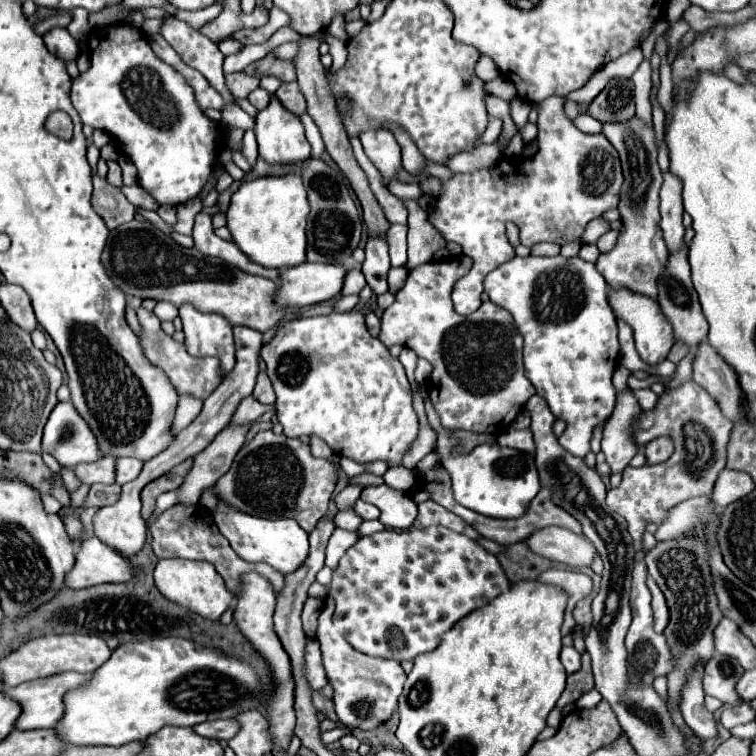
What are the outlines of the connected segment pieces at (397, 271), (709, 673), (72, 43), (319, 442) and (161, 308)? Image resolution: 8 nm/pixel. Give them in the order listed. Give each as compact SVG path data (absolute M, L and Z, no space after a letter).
M405 267L391 268L388 273L389 292L396 294L405 284L409 271Z
M715 653L711 661L705 663L703 691L711 697L717 697L723 703L737 703L739 697L735 693L735 685L741 679L745 669L737 663L737 659L729 655Z
M51 29L49 33L43 35L43 41L47 45L47 49L59 57L61 61L75 61L79 57L79 45L77 41L69 35L67 29Z
M315 437L311 439L311 453L315 457L325 457L325 459L329 459L333 455L333 451L329 449L329 445L323 439L315 439Z
M158 302L154 308L154 313L163 321L173 321L178 316L178 309L169 302Z

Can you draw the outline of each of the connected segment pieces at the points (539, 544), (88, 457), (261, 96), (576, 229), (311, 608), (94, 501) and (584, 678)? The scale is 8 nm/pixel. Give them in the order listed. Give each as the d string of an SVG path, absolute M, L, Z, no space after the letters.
M545 527L535 531L535 535L531 535L527 539L527 545L551 559L551 561L561 561L565 565L571 567L591 567L597 549L593 547L593 543L589 543L589 539L585 539L583 535L577 535L569 529L563 527Z
M59 401L43 429L43 453L51 453L63 467L97 461L101 455L89 425L71 401Z
M261 87L253 89L253 93L249 93L249 97L247 97L247 101L249 101L255 109L267 107L267 105L269 105L269 99L271 99L271 93L267 93L267 91L261 89Z
M549 97L539 105L539 151L533 159L503 157L487 169L475 169L471 173L457 173L447 181L441 181L441 193L437 197L435 209L427 215L429 223L447 239L463 247L463 253L473 259L471 271L459 279L453 287L453 305L461 315L471 315L481 307L483 279L489 271L507 263L515 257L514 247L506 236L505 223L513 221L519 227L519 239L525 247L531 247L541 241L565 245L565 243L583 243L583 229L591 219L601 217L605 211L615 209L619 203L619 191L623 185L621 163L615 147L605 139L605 135L587 135L579 131L571 119L563 115L565 97Z
M307 597L307 601L305 601L303 629L305 629L307 637L315 637L315 633L317 633L317 617L321 613L321 605L323 605L323 601L319 601L315 597Z
M117 483L113 485L91 485L91 491L83 503L83 507L105 507L117 503L121 497L121 487Z
M585 651L583 653L583 667L577 673L567 677L567 687L565 687L563 695L561 695L561 699L557 701L557 707L563 709L567 703L575 703L589 689L593 689L593 673L591 673L589 653Z

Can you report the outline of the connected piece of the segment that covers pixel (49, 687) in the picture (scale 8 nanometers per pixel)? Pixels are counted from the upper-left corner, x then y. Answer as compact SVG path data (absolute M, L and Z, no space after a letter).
M67 671L67 673L61 673L61 675L51 675L51 677L45 677L45 679L27 681L27 683L21 683L21 685L13 687L13 689L3 689L9 697L13 697L23 707L23 713L17 719L17 729L21 729L21 731L53 729L59 723L59 719L63 717L63 713L65 713L65 705L63 705L65 693L71 691L71 689L83 687L85 683L89 683L91 677L93 677L91 673L81 675L81 673L75 673L75 671Z

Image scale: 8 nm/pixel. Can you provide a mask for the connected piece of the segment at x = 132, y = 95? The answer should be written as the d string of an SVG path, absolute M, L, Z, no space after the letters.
M109 25L89 35L89 49L91 49L91 67L89 71L73 79L71 87L71 101L83 125L103 129L119 145L125 145L119 149L137 167L137 183L159 205L179 205L197 197L215 169L227 129L221 123L215 123L209 117L205 117L205 113L195 101L193 87L187 85L181 73L177 73L171 65L163 63L151 51L149 41L141 31L129 25Z

